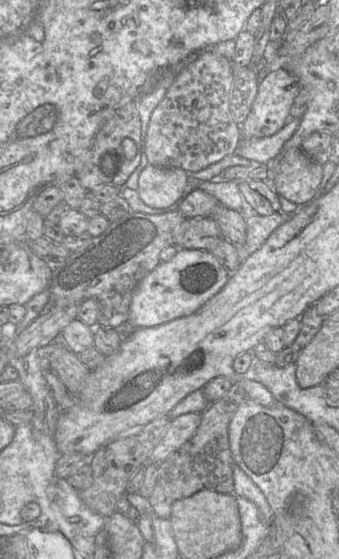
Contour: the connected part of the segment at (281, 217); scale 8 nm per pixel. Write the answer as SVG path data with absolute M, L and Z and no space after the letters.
M248 207L240 212L246 219L246 240L243 244L235 244L241 263L258 250L268 237L291 216L286 213L262 216Z

